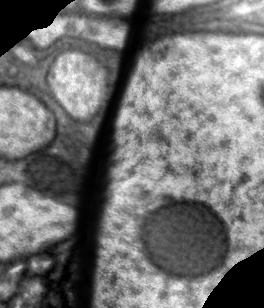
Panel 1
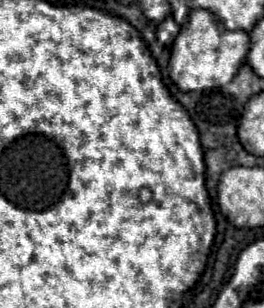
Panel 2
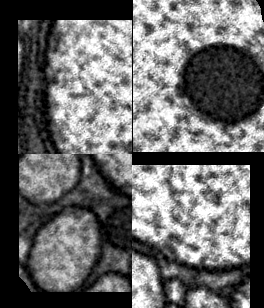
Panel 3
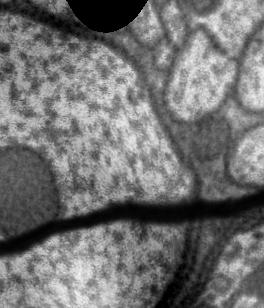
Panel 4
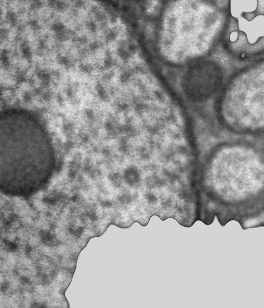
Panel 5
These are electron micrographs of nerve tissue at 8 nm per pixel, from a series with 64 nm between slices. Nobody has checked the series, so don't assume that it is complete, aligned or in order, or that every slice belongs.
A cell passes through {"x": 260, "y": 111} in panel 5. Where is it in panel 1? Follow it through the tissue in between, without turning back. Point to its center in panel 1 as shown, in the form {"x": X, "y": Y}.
{"x": 15, "y": 124}

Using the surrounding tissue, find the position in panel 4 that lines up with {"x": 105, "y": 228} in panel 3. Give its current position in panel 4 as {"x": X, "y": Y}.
{"x": 227, "y": 149}

